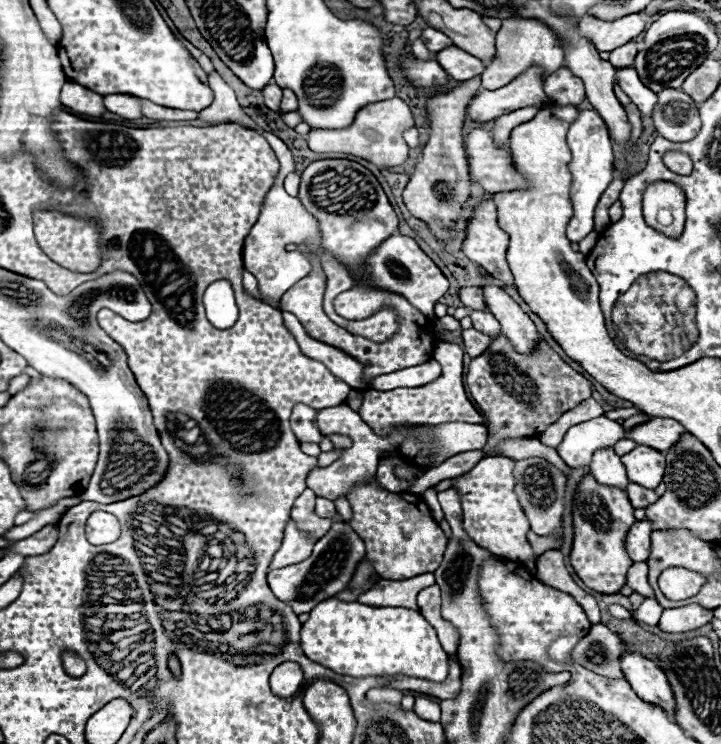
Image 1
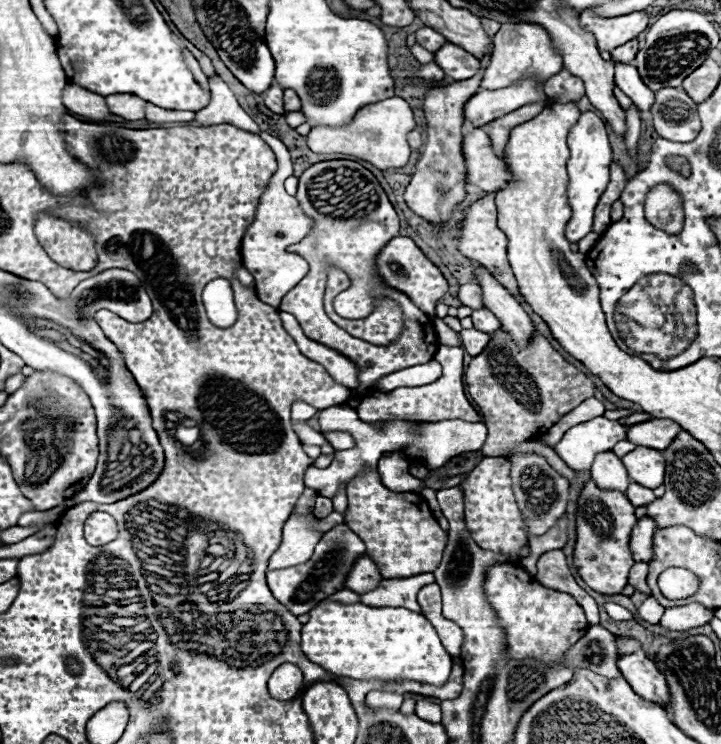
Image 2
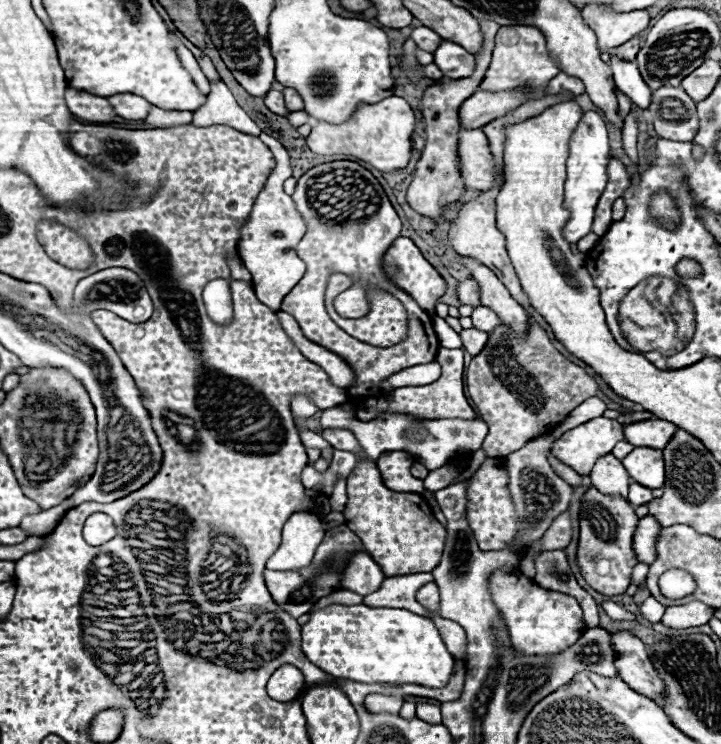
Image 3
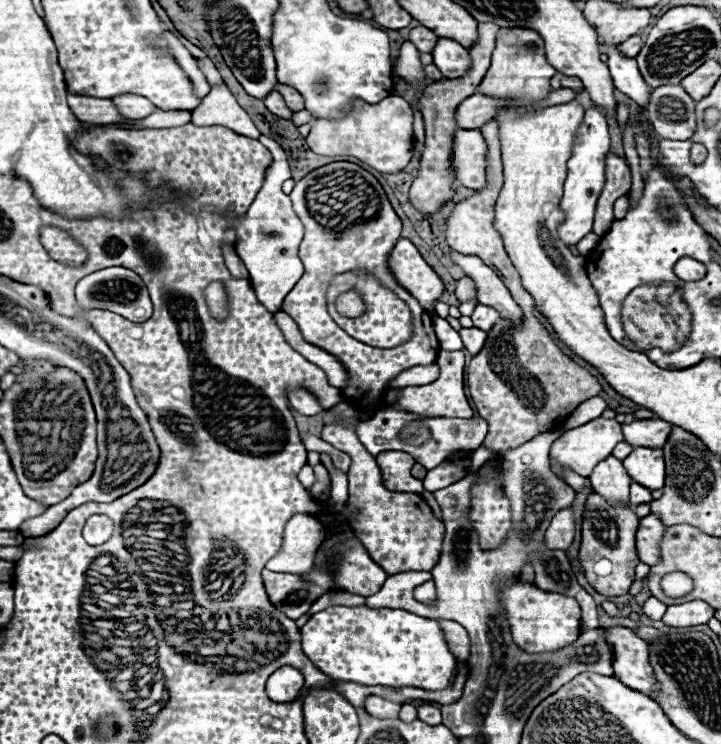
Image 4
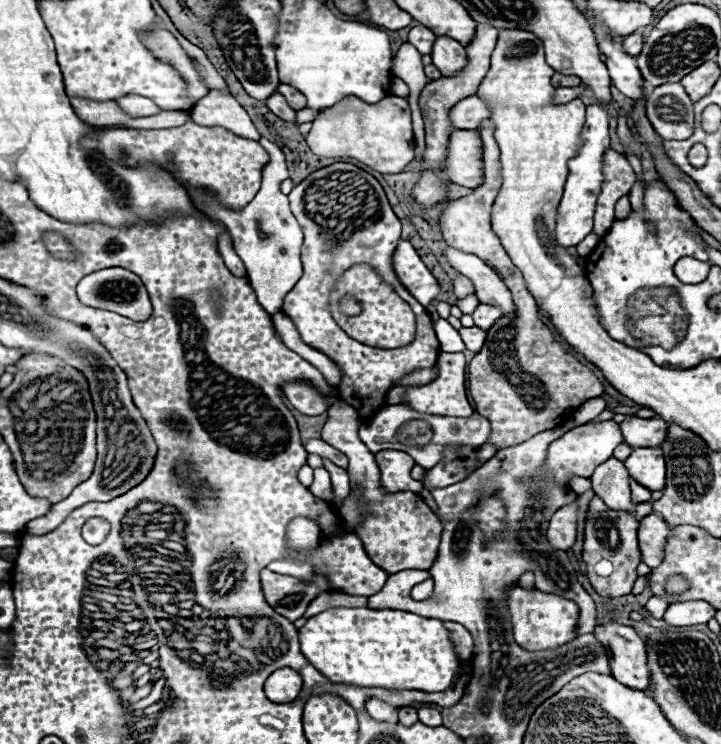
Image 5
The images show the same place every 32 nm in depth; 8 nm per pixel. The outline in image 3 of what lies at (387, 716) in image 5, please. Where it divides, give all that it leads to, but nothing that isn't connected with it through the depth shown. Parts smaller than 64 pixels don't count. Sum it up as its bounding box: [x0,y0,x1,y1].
[364,694,402,714]

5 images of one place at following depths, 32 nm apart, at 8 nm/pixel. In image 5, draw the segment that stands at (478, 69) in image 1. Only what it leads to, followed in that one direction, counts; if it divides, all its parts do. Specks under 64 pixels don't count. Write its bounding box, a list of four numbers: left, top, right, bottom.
[432,36,466,76]

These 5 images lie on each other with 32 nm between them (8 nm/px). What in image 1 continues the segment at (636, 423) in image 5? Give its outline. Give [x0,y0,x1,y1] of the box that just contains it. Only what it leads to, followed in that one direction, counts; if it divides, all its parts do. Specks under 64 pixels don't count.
[628,418,686,452]

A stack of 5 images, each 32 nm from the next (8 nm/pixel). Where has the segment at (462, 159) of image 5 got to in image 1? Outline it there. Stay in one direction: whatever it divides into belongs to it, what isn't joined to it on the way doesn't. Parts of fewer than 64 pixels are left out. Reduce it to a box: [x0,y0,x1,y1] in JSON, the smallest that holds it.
[466,128,524,194]

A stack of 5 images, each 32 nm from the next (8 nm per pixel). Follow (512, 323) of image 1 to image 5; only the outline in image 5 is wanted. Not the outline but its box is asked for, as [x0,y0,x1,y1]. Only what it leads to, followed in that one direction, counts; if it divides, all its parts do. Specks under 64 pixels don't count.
[444,246,514,314]

